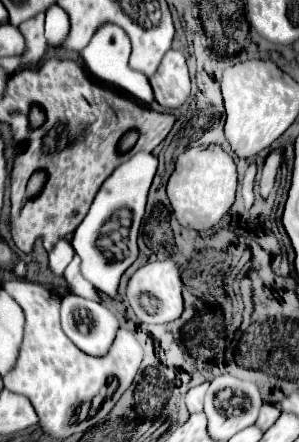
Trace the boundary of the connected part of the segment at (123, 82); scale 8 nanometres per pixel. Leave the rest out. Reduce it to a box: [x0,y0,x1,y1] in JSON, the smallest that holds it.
[84,24,154,104]

